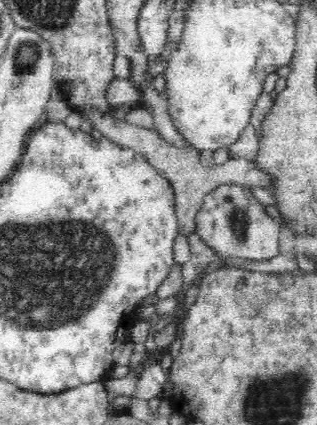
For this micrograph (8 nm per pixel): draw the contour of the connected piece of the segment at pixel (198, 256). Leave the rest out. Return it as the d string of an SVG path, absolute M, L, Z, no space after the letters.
M85 109L80 113L82 120L89 121L95 129L99 129L106 139L109 139L113 144L121 148L130 149L135 153L141 154L147 163L152 165L152 168L160 173L167 181L174 193L175 213L178 219L178 232L183 237L188 237L191 256L188 262L182 266L183 270L183 291L187 290L194 283L195 277L199 273L203 273L209 263L215 261L219 257L213 253L210 247L207 247L201 238L195 233L196 230L196 215L199 208L202 206L202 200L214 187L220 183L237 183L249 187L263 187L270 191L270 177L260 173L254 166L252 161L245 158L229 159L227 162L219 165L203 166L199 160L200 154L193 149L179 149L165 142L155 132L155 129L144 129L137 125L127 122L126 120L118 120L111 116L110 112L96 113L92 109Z

